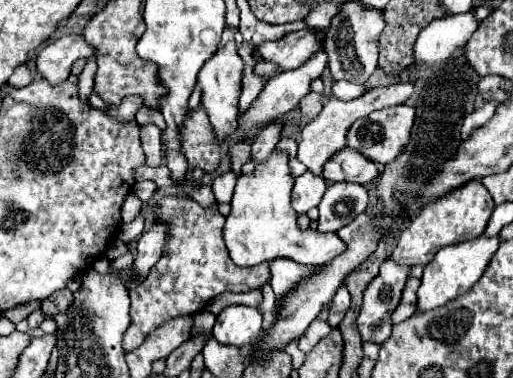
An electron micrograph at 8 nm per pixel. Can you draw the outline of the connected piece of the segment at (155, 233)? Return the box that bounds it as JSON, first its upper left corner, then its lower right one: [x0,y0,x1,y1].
[132,224,166,284]

